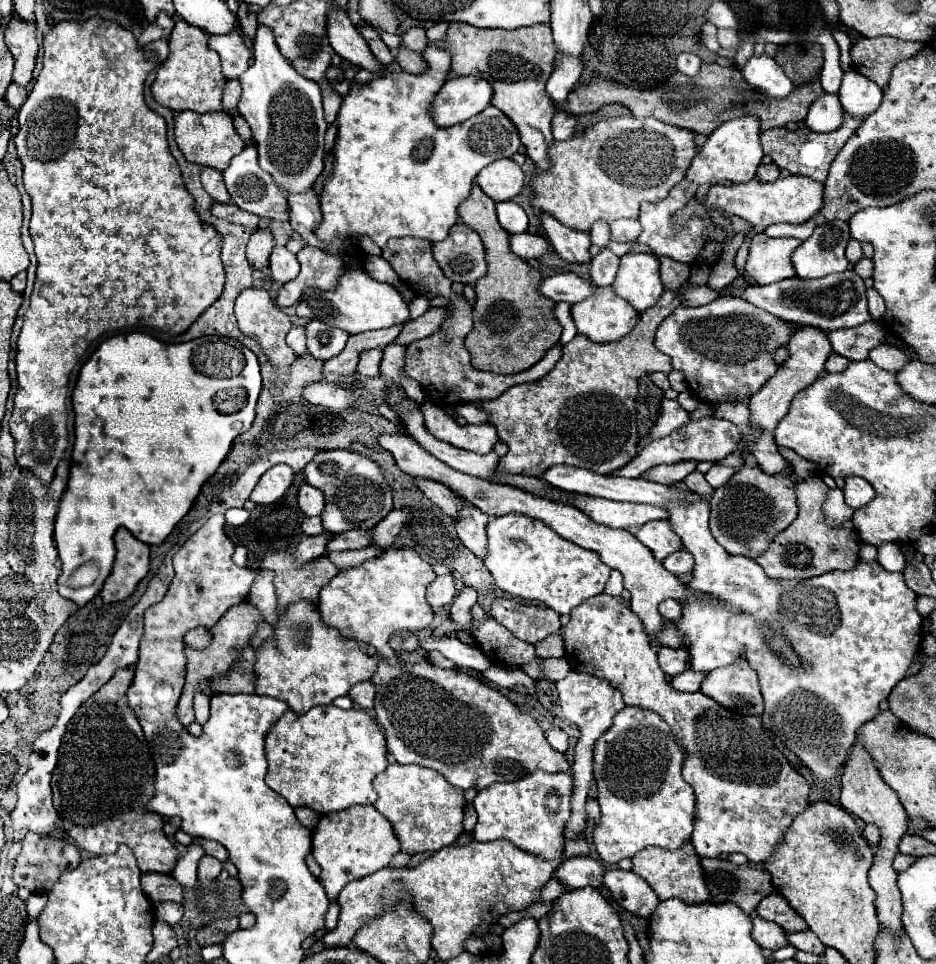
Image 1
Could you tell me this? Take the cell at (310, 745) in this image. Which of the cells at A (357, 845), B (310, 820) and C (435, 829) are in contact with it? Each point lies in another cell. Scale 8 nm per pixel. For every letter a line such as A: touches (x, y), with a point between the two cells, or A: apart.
A: touches (346, 808)
B: touches (309, 808)
C: touches (373, 781)

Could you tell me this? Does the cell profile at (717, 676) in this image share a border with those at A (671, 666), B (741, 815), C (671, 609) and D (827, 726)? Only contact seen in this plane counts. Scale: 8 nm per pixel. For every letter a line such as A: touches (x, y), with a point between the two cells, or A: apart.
A: apart
B: touches (728, 708)
C: apart
D: touches (753, 670)

